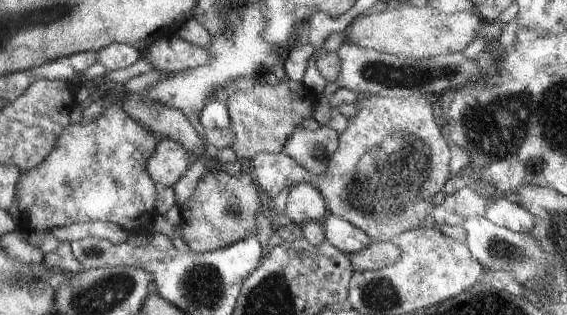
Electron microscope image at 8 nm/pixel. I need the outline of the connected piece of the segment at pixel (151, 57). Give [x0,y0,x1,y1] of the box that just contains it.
[139,35,209,72]

